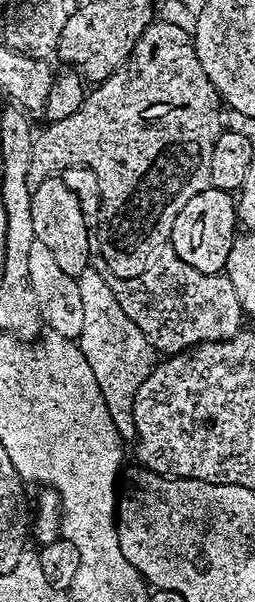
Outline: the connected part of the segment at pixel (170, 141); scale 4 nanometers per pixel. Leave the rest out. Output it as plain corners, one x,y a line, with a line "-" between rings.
158,18
147,26
147,30
143,30
143,34
139,38
139,42
135,42
135,50
131,50
127,62
123,62
123,66
119,66
119,70
115,70
115,74
100,81
94,88
97,89
94,92
92,89
86,95
83,106
79,106
79,110
75,110
75,114
71,114
71,118
46,123
44,125
46,128
42,132
40,129
34,135
31,167
27,170
27,186
32,189
37,188
42,182
50,179
51,174
60,174
65,168
76,168
78,165
94,171
95,177
99,180
99,190
101,191
100,224
97,230
99,256
100,259
105,259
106,266
104,265
104,267
110,277
131,282
136,276
143,274
143,270
147,270
150,256
162,244
170,243
169,235
175,226
175,218
179,214
179,210
183,210
183,206
187,206
187,202
191,202
191,198
195,198
195,194
199,194
211,186
211,153
215,151
215,142
223,130
223,101
221,95
215,90
211,78
207,78
207,70
203,70
203,62
199,62
199,54
193,45
192,35
185,33
178,26
173,26

